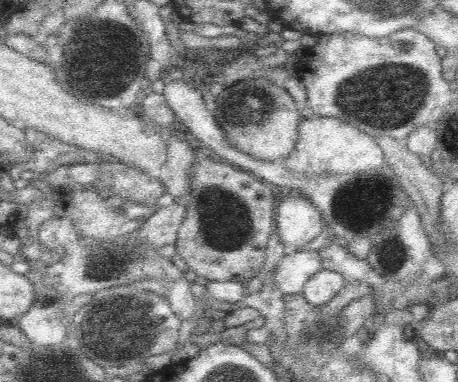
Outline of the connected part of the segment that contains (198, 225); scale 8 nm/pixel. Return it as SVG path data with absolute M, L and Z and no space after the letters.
M204 155L194 167L190 183L192 191L188 195L186 219L174 243L180 265L190 277L198 275L208 281L248 283L260 277L276 221L278 201L274 201L274 193L250 171Z

